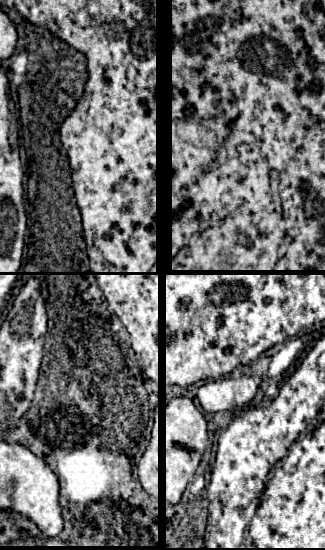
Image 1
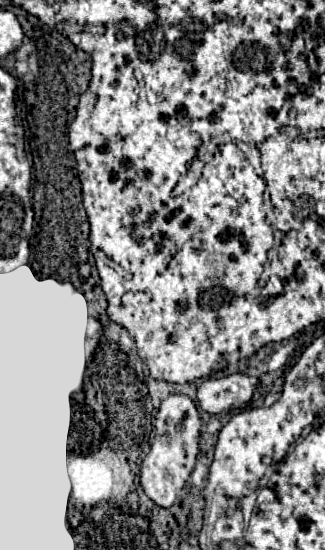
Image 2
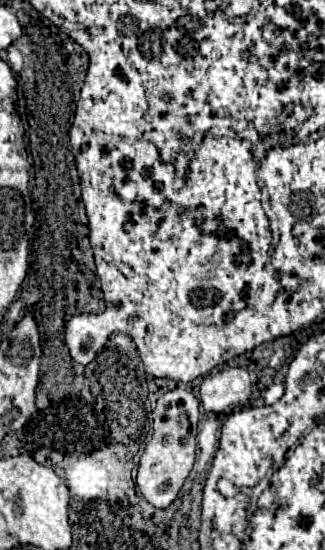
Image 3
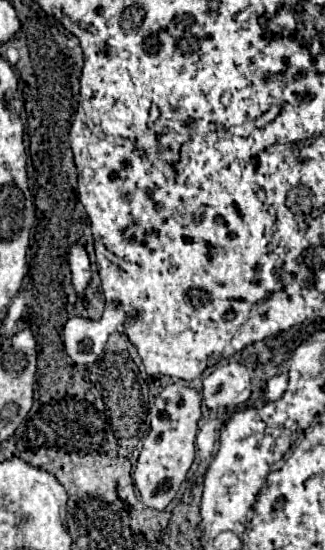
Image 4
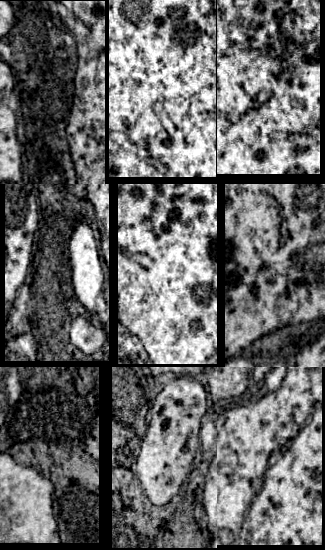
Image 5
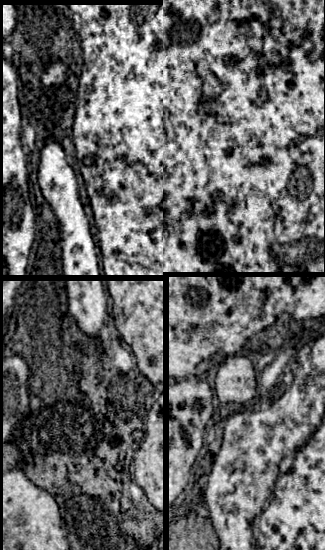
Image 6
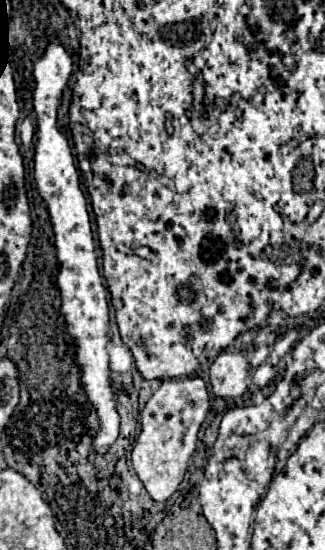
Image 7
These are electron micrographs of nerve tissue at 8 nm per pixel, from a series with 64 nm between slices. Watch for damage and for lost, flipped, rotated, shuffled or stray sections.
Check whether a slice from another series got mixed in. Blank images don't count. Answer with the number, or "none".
none

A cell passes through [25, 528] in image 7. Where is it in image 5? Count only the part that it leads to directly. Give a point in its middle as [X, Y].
[0, 506]

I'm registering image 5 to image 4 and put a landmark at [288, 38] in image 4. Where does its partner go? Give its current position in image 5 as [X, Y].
[283, 28]

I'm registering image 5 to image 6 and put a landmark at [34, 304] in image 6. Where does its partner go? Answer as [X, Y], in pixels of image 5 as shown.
[37, 293]

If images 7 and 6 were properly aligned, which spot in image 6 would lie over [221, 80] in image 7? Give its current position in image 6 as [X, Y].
[220, 76]

